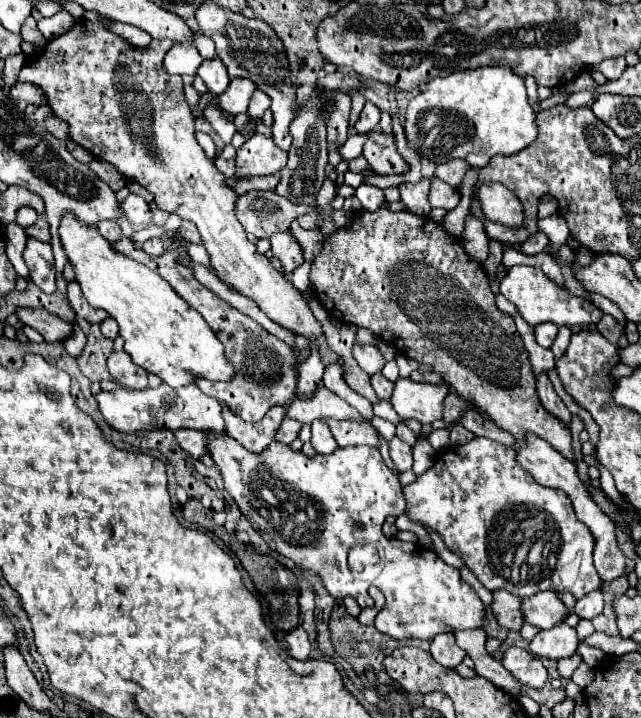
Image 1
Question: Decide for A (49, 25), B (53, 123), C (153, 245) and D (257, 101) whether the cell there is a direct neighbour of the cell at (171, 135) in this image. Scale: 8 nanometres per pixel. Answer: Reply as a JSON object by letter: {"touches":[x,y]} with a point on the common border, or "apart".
{"A":{"touches":[64,32]},"B":{"touches":[64,121]},"C":"apart","D":"apart"}

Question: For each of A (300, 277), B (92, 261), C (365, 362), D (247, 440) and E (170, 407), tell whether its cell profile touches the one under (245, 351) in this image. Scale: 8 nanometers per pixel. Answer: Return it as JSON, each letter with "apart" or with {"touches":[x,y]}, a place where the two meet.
{"A":"apart","B":{"touches":[217,380]},"C":"apart","D":{"touches":[245,419]},"E":{"touches":[205,393]}}

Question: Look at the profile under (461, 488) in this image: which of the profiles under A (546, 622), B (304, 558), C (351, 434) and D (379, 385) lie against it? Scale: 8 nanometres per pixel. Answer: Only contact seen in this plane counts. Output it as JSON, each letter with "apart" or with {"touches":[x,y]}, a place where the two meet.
{"A":{"touches":[542,591]},"B":{"touches":[404,499]},"C":"apart","D":"apart"}

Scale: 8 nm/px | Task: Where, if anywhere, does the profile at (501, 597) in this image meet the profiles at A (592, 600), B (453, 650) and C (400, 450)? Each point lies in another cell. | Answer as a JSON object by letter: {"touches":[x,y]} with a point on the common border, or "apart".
{"A":"apart","B":"apart","C":"apart"}

